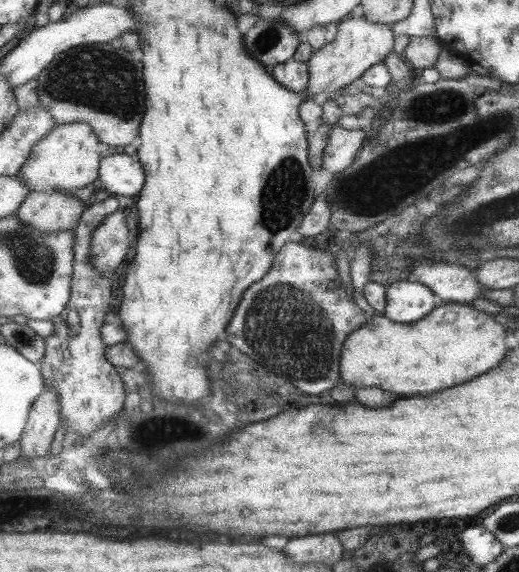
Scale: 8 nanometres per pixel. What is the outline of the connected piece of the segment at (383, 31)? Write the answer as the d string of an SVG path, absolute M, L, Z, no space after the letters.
M365 16L358 18L348 17L339 23L339 33L336 40L319 48L308 60L310 78L305 88L308 99L322 94L332 94L336 90L350 86L354 80L362 78L378 63L384 63L385 58L395 50L397 36L394 36L392 24L374 24Z

